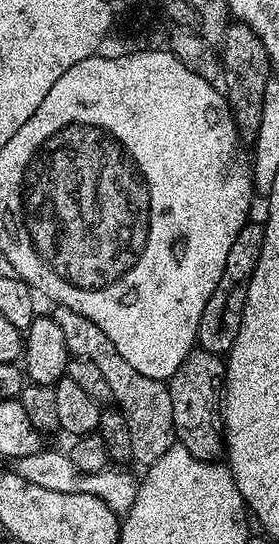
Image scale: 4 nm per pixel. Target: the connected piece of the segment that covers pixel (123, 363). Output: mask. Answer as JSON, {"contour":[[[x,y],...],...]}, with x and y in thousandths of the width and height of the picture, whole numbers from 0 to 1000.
{"contour":[[[197,563],[176,581],[201,596],[215,597],[219,610],[233,618],[240,645],[258,658],[301,658],[319,669],[348,669],[348,678],[376,689],[376,700],[391,704],[401,733],[419,741],[455,768],[455,785],[470,796],[470,840],[513,860],[545,857],[591,831],[606,831],[613,820],[631,818],[627,781],[620,779],[620,735],[606,735],[599,702],[505,691],[491,676],[470,675],[462,662],[405,640],[405,625],[333,596],[305,581],[262,574],[229,563]]]}

